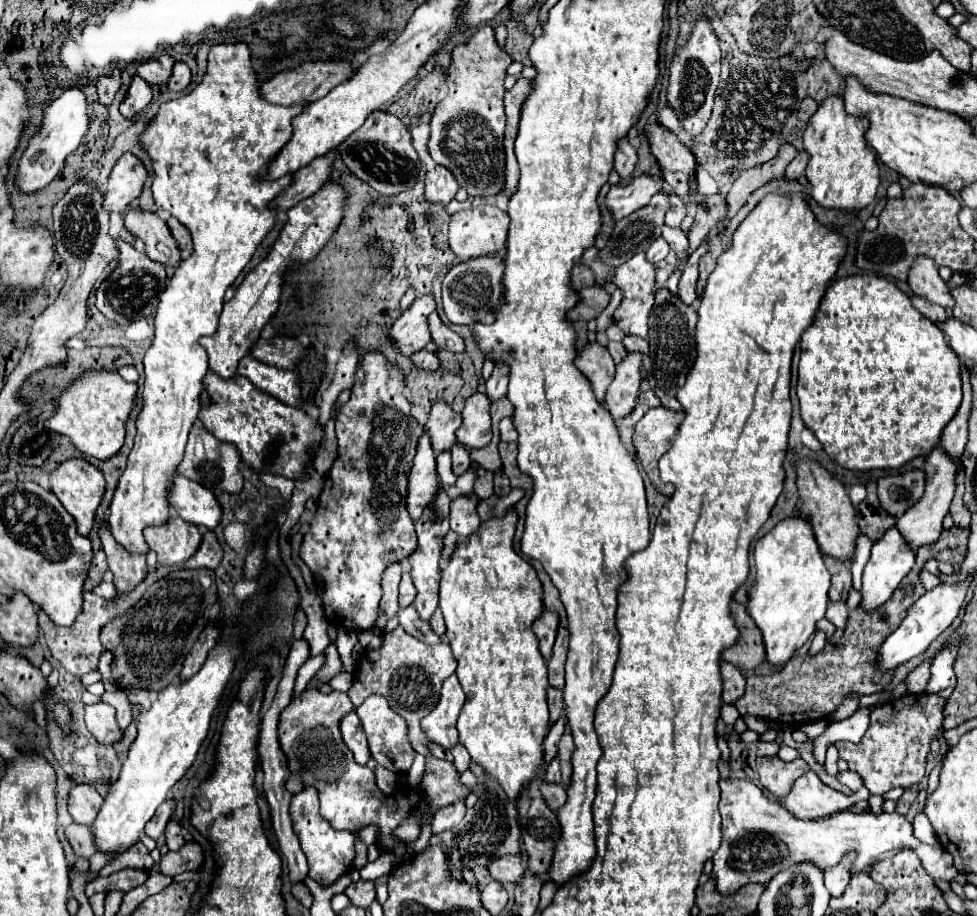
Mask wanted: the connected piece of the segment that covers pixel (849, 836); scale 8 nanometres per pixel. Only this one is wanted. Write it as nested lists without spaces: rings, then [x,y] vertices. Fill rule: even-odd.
[[[719,780],[719,786],[723,840],[713,856],[713,876],[715,888],[721,896],[735,896],[749,882],[767,884],[777,872],[787,870],[793,864],[813,864],[821,870],[833,868],[851,852],[857,854],[851,866],[851,876],[871,870],[881,854],[897,848],[913,850],[919,856],[923,870],[931,878],[951,882],[959,874],[953,858],[939,846],[919,842],[913,836],[913,824],[899,812],[839,812],[831,818],[801,820],[785,810],[779,802],[769,800],[759,786],[747,780]]]

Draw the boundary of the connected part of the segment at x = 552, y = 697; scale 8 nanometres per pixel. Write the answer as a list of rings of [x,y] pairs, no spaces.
[[[547,688],[547,702],[549,702],[549,712],[551,712],[551,722],[555,722],[563,712],[563,690]]]

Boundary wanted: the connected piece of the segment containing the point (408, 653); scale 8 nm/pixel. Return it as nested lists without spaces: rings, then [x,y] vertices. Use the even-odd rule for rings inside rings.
[[[399,626],[393,632],[383,634],[383,648],[379,652],[365,652],[361,656],[355,668],[355,682],[353,682],[353,688],[349,690],[349,698],[353,706],[359,708],[359,704],[363,704],[363,700],[371,694],[385,696],[389,700],[389,706],[405,718],[409,728],[409,742],[413,750],[423,756],[429,756],[427,752],[429,738],[425,736],[425,732],[421,732],[419,720],[435,708],[439,700],[441,684],[445,678],[455,674],[455,668],[457,668],[457,662],[453,660],[451,648],[445,642],[435,646],[421,644],[419,640],[413,640]]]

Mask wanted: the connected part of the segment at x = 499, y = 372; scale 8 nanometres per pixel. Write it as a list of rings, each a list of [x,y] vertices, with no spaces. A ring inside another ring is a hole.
[[[495,368],[491,378],[485,382],[487,386],[487,396],[491,402],[495,400],[501,400],[507,396],[507,382],[509,382],[509,376],[505,372],[505,368]]]

